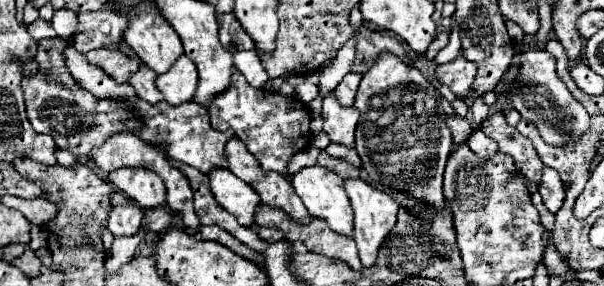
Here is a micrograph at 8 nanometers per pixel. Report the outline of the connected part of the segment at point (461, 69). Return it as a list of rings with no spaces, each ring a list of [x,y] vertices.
[[[459,55],[455,61],[451,61],[447,65],[437,65],[437,69],[435,69],[435,77],[443,85],[447,85],[459,99],[473,95],[471,83],[473,83],[475,75],[477,75],[475,63],[463,59],[463,55]]]

